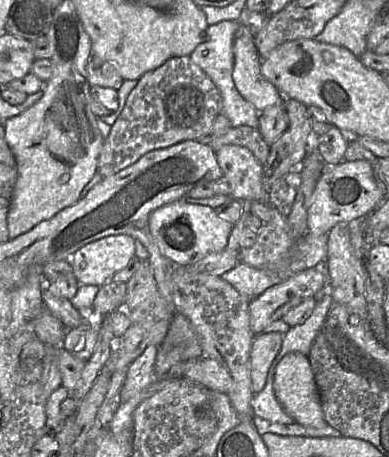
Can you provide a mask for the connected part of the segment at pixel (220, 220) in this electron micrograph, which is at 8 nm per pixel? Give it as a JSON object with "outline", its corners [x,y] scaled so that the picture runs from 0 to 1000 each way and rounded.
{"outline":[[[458,438],[393,462],[383,497],[419,562],[450,582],[488,582],[532,558],[576,547],[599,490],[542,453]]]}

